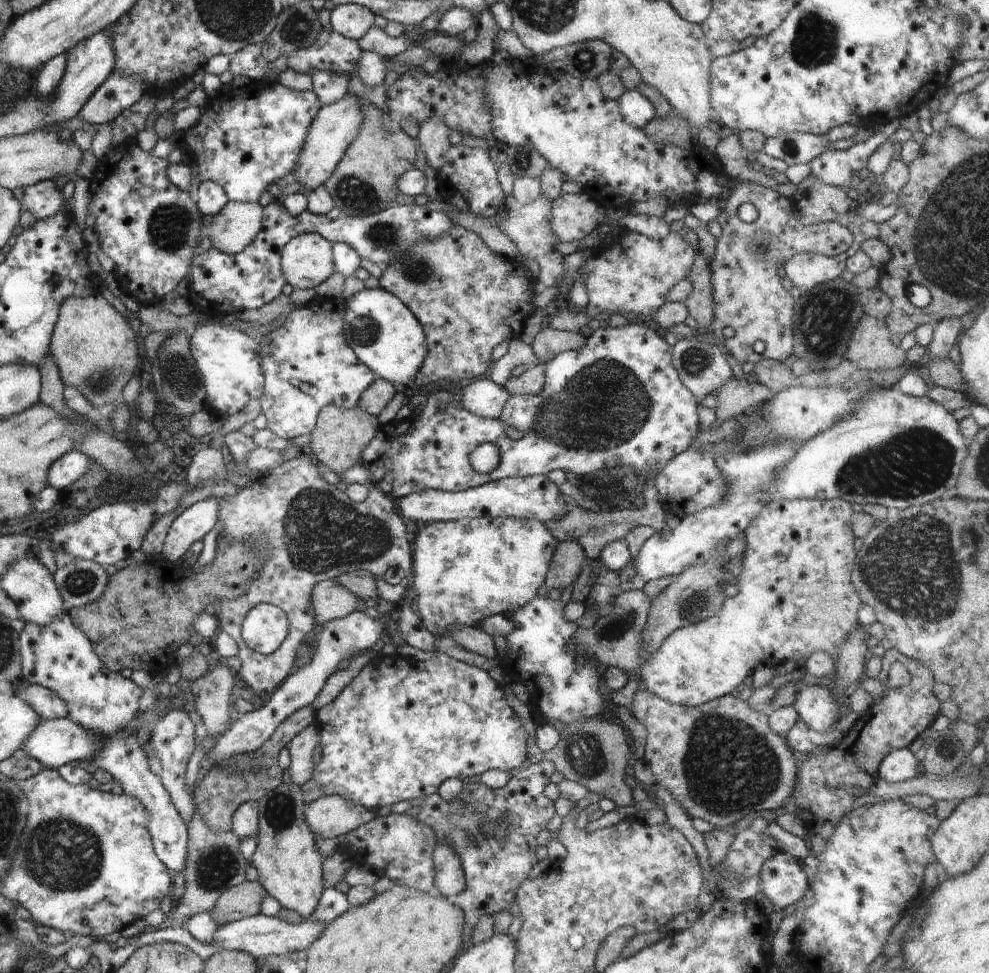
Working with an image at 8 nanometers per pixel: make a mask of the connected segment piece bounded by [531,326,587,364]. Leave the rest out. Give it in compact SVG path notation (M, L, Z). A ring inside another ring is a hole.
M543 326L531 343L534 354L542 363L550 362L564 350L580 350L587 337L570 331L562 331L552 326Z

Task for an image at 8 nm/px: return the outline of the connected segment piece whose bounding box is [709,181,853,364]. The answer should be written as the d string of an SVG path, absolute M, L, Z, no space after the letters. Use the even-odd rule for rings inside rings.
M742 181L733 184L721 201L723 208L717 222L722 227L722 236L717 239L714 255L710 261L714 320L710 333L718 344L730 350L738 362L753 364L772 359L787 363L794 350L792 334L792 304L794 298L782 286L778 269L796 254L808 253L835 257L846 252L853 243L852 232L834 221L800 224L796 218L797 204L794 199L786 198L770 187ZM744 202L751 202L758 211L754 222L746 223L738 217L738 208ZM724 328L734 329L734 336L726 338ZM762 342L764 350L757 354L752 345Z

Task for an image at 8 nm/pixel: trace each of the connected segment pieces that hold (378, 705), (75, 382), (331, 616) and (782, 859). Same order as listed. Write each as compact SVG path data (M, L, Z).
M386 651L370 661L353 678L339 695L329 704L323 706L315 712L313 724L318 730L320 744L322 745L322 755L319 764L314 765L314 772L310 785L317 785L324 795L338 794L350 802L356 802L368 810L378 810L384 806L390 806L404 800L413 800L414 798L424 798L432 793L437 793L439 786L448 779L479 779L483 772L487 770L509 771L514 768L520 768L526 757L528 732L522 726L520 718L512 707L508 705L504 696L503 686L494 682L488 672L470 666L465 662L458 661L444 653L434 652L430 660L417 661L415 658L397 656L386 656Z
M101 293L96 296L67 298L59 313L60 320L51 338L51 353L60 371L62 382L65 386L76 388L97 409L107 412L118 406L124 401L123 390L138 366L138 332L132 330L132 326L128 324L129 320L126 320L112 304L108 304Z
M335 579L322 581L312 590L312 614L316 626L331 620L344 618L361 607L361 602L345 586Z
M778 850L761 866L759 891L780 910L800 902L809 888L802 861Z

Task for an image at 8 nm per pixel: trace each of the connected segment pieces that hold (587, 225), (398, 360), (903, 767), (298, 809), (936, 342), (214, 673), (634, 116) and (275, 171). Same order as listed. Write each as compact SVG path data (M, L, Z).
M583 192L560 193L560 196L551 203L552 232L557 238L560 238L561 242L574 242L574 240L586 238L596 227L606 224L605 219L605 209Z
M382 287L364 288L346 302L343 331L345 341L360 362L397 388L414 383L428 354L424 331L412 311Z
M894 749L884 757L879 766L878 778L897 783L916 777L919 756L906 749Z
M282 782L264 794L258 803L258 834L256 850L250 864L256 867L259 882L281 906L308 919L318 906L323 887L323 856L315 844L315 836L304 816L304 788L294 782Z
M960 317L942 318L934 325L933 337L927 345L926 353L931 359L948 357L961 332L963 332L963 328L960 324Z
M219 664L187 685L195 710L206 726L207 736L218 736L228 730L233 711L230 695L236 682L236 673Z
M637 90L624 91L617 102L621 118L624 118L624 122L628 122L630 126L643 128L656 116L652 103Z
M279 82L262 86L254 96L248 96L244 92L229 98L218 97L203 107L204 114L196 125L184 130L179 148L194 159L198 182L217 182L223 186L229 200L258 203L270 184L277 183L282 176L292 175L300 150L306 142L308 128L320 107L320 101L314 91L295 91Z

